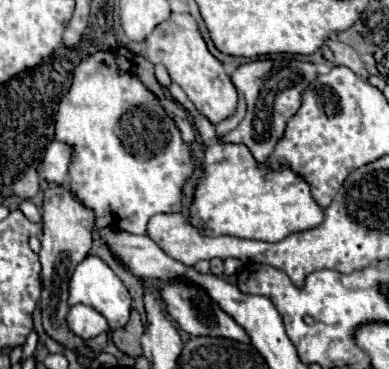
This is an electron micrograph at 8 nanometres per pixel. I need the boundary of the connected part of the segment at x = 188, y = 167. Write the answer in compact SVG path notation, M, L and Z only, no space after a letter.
M93 58L79 64L67 96L59 102L55 136L75 148L69 166L69 186L77 198L95 212L95 226L99 230L115 224L119 230L131 234L147 234L147 224L153 216L181 212L183 186L195 172L195 154L191 146L183 142L175 120L165 112L161 100L135 72L121 72L117 64L97 62Z

